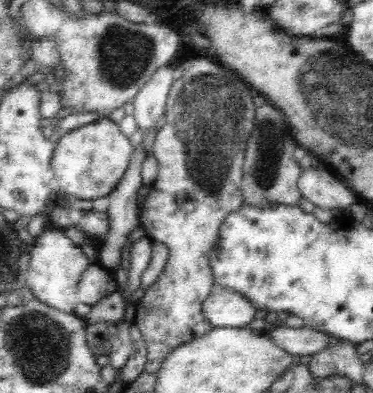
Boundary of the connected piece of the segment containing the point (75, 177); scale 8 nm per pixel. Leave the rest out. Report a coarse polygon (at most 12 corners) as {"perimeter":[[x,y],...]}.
{"perimeter":[[109,117],[63,134],[61,193],[108,196],[135,147]]}

